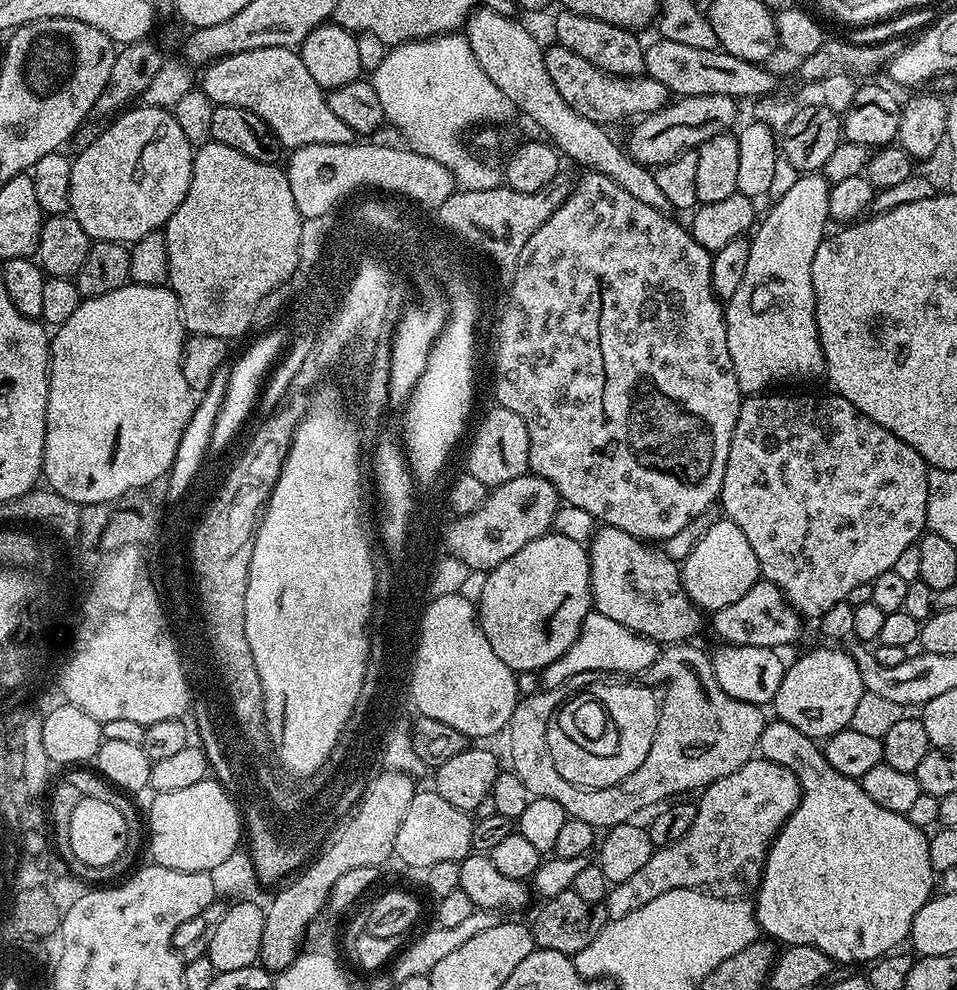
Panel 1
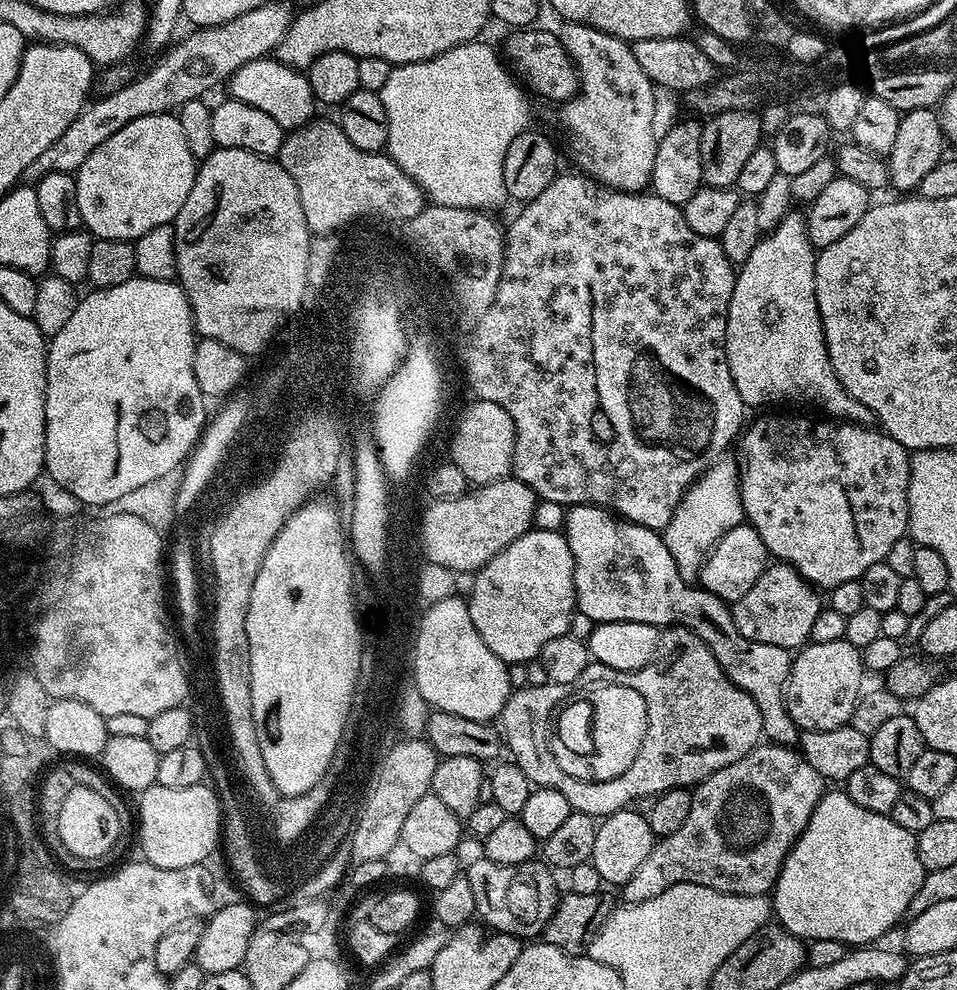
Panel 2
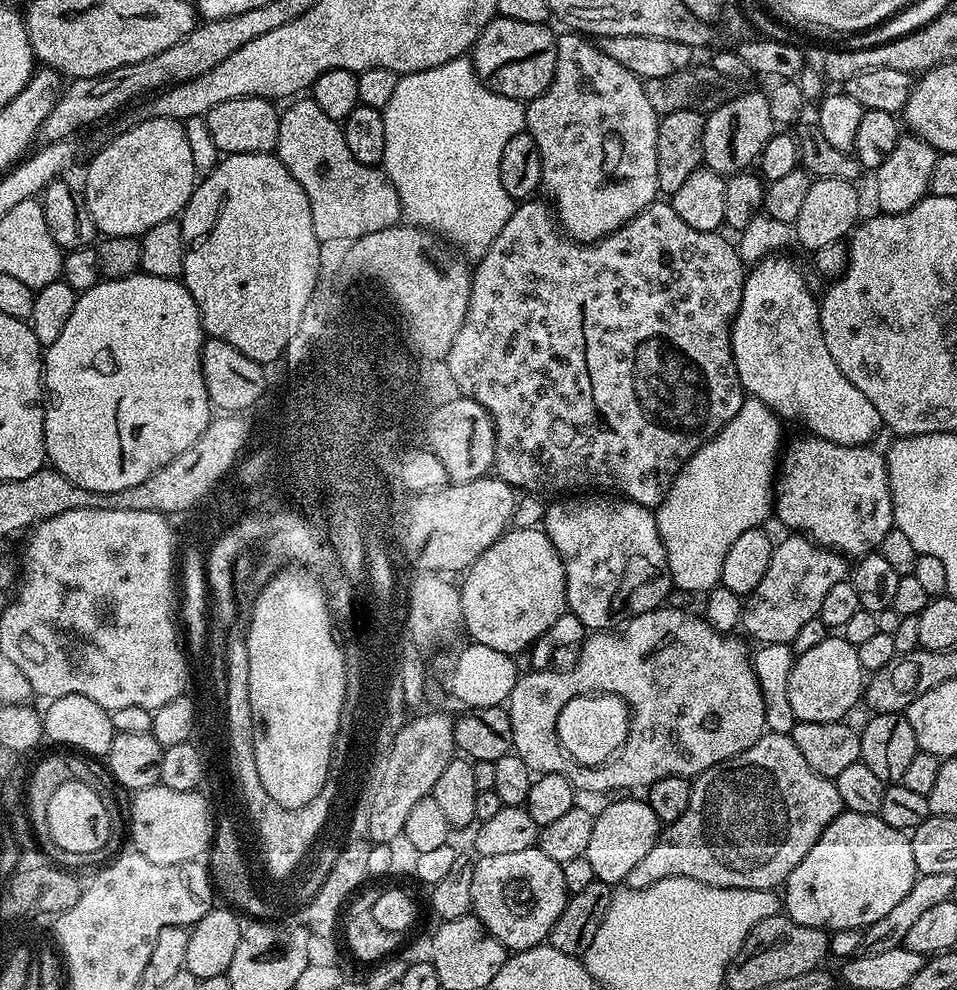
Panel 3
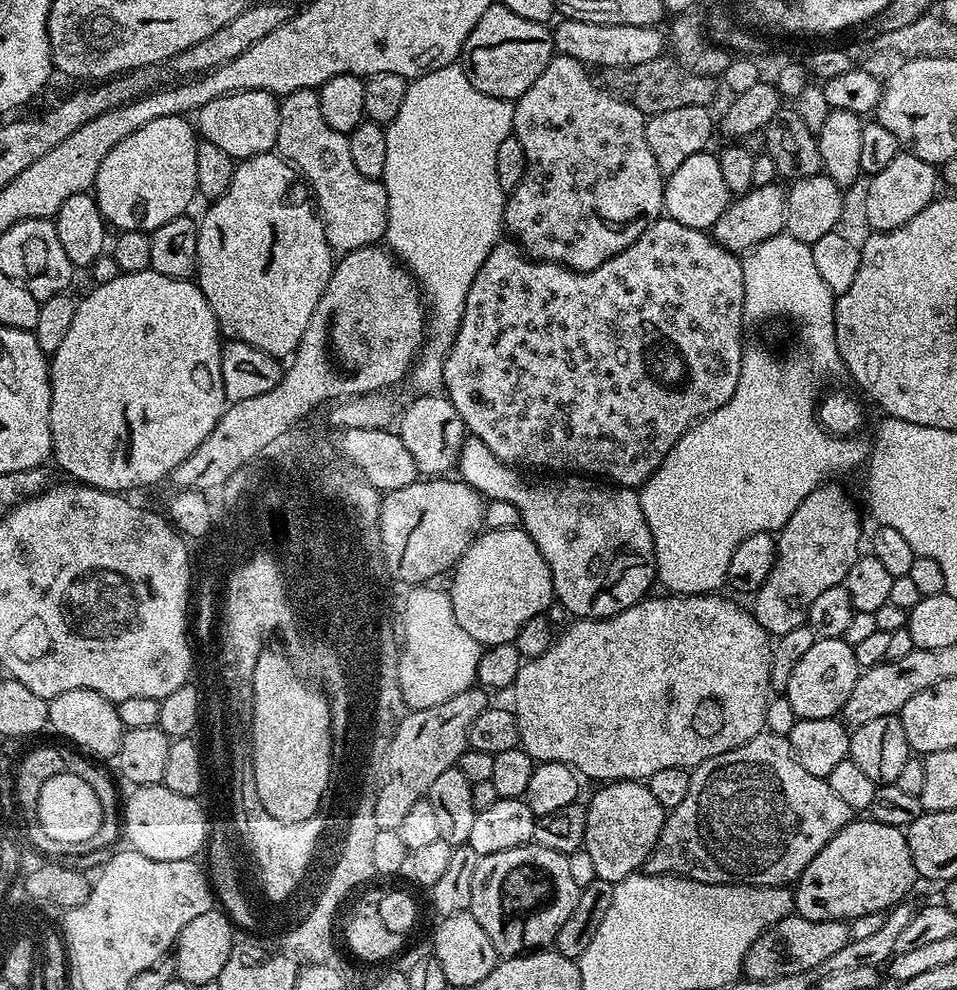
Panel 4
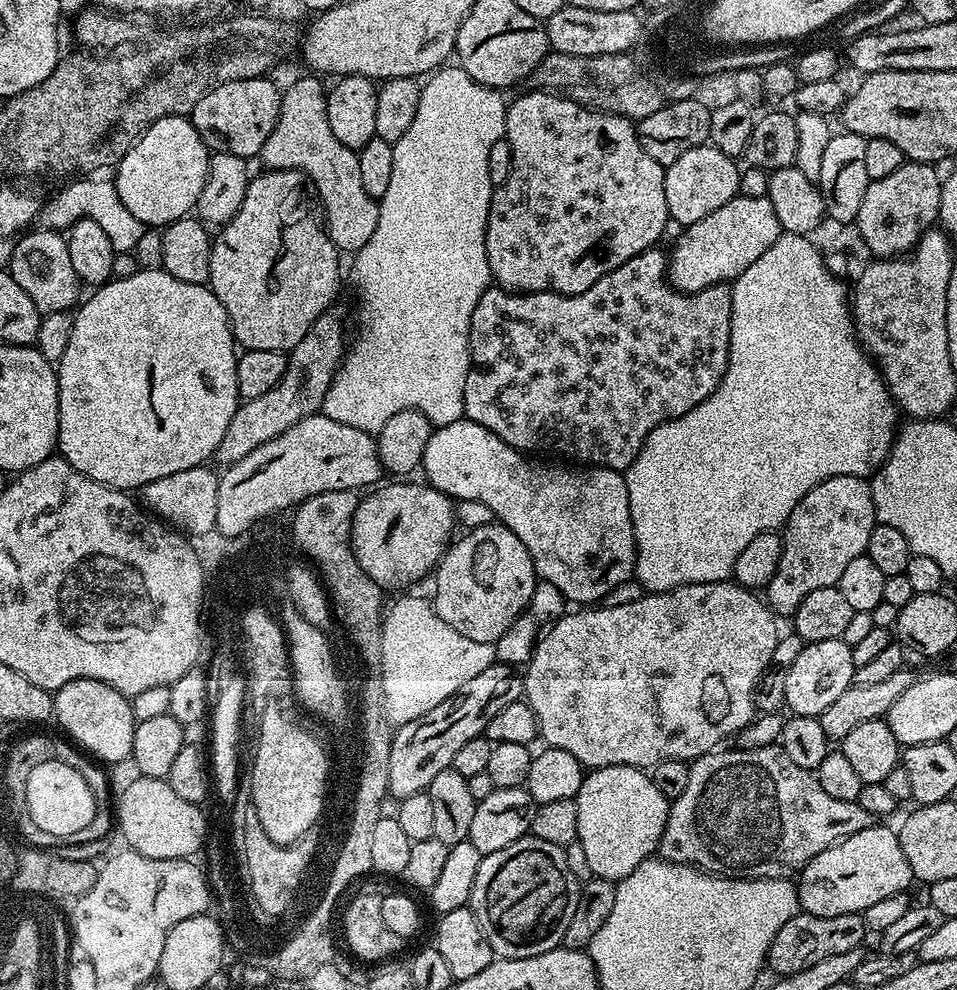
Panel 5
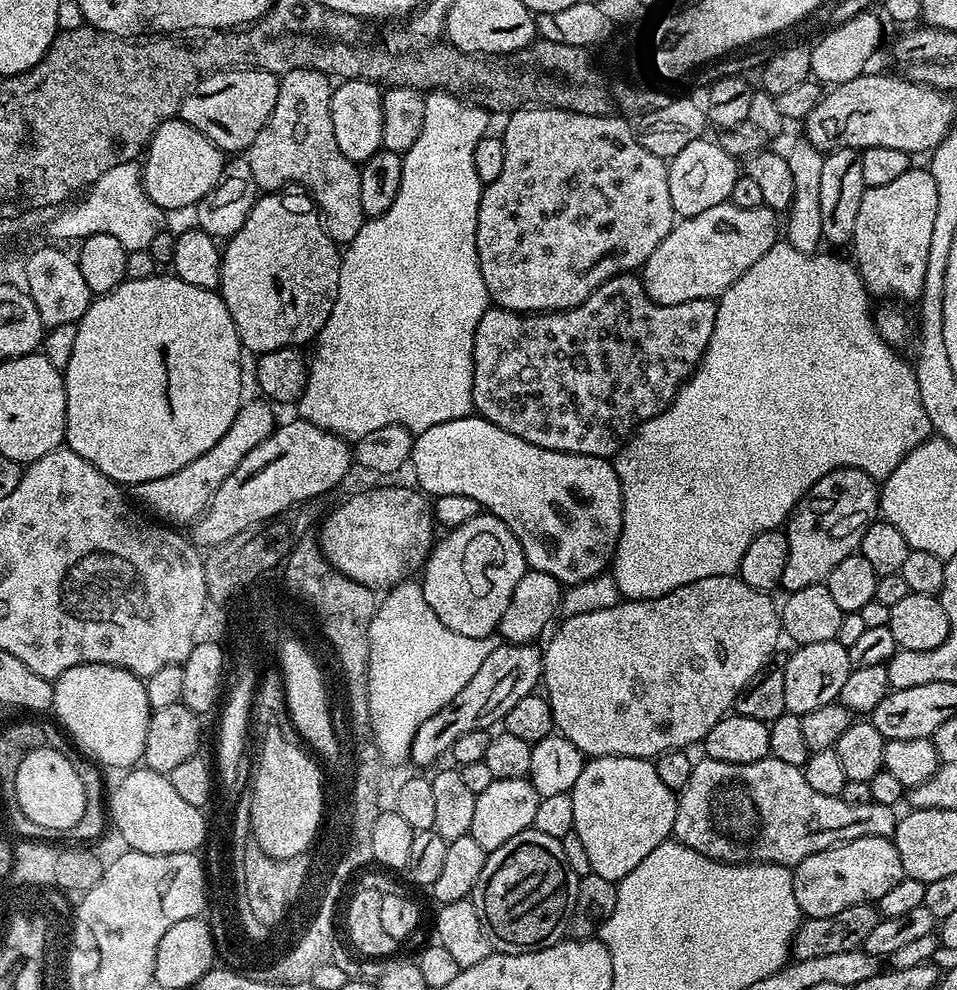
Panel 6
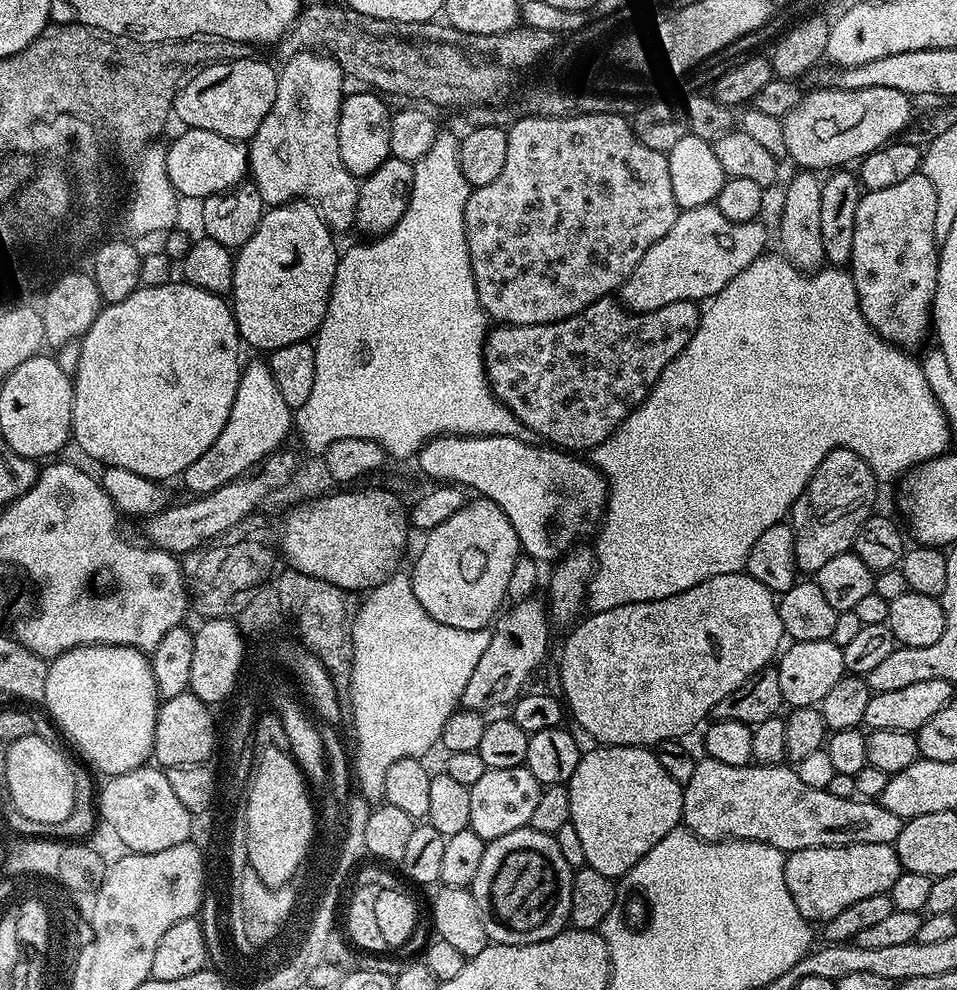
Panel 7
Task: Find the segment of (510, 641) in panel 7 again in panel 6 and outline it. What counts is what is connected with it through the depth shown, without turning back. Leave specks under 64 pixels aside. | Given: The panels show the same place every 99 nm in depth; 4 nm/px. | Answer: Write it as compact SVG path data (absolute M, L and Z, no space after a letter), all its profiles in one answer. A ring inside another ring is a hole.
M501 643L494 654L482 662L474 678L470 678L470 682L466 682L466 686L462 686L462 690L458 690L458 694L454 694L454 698L450 698L450 702L438 710L438 714L430 714L430 718L418 726L412 743L411 763L420 767L417 769L424 770L443 752L445 755L451 750L462 734L470 734L470 730L491 729L491 724L499 725L507 712L518 705L522 698L535 693L544 675L544 658L541 649L536 647L535 643Z

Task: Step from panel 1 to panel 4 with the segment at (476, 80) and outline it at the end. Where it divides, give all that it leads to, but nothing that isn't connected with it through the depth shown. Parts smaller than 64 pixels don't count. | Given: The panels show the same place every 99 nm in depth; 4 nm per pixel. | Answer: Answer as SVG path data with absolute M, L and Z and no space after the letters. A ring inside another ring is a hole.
M448 64L442 70L434 70L425 76L417 76L415 80L411 81L406 90L406 98L402 100L402 110L398 110L398 114L386 125L386 170L382 177L388 199L386 244L391 254L412 273L422 293L422 299L430 309L430 315L426 320L426 339L410 369L410 380L413 380L420 387L419 391L424 394L435 393L443 385L444 360L452 349L452 343L458 334L458 326L466 306L466 294L470 294L474 274L478 274L482 262L486 262L486 258L492 253L492 247L498 243L502 236L506 194L502 190L502 186L498 186L496 167L498 166L498 146L502 146L502 142L506 142L506 138L512 135L513 118L513 101L494 98L490 94L482 94L482 90L474 90L474 86L470 86L470 78L466 78L463 67Z

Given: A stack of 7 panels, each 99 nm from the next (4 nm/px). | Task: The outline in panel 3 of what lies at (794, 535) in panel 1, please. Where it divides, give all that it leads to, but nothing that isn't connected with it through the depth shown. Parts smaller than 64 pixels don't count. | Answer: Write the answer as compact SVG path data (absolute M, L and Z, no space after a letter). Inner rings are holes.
M800 434L797 440L787 441L786 447L782 452L782 459L778 464L778 475L774 481L774 516L796 534L803 534L808 539L813 540L821 548L830 548L841 555L850 558L859 558L867 555L871 551L879 549L882 538L894 526L892 523L892 499L890 498L890 482L888 481L888 461L883 451L875 452L872 446L842 446L838 442L824 440L821 436L811 434Z

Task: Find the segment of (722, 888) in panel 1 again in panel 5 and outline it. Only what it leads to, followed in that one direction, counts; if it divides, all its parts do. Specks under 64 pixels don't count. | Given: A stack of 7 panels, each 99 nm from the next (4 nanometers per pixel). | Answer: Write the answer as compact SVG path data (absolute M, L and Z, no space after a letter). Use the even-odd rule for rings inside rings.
M767 744L761 748L740 748L736 752L724 752L725 750L713 750L705 756L697 756L690 764L690 783L682 793L682 798L671 801L666 818L664 833L660 839L659 855L665 860L675 864L691 864L693 868L702 868L718 876L734 876L738 880L779 880L789 875L788 868L803 869L822 850L834 846L839 840L844 840L850 834L858 834L858 830L866 830L873 827L874 817L867 813L857 801L842 802L842 798L830 798L826 790L816 781L815 771L798 766L790 759L783 748L776 744Z

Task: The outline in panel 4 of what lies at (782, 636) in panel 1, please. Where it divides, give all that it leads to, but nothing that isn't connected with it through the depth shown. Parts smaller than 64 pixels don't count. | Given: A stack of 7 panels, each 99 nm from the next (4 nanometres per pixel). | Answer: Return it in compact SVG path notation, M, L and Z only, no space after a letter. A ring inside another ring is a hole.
M825 482L806 497L790 514L786 526L776 536L776 557L774 570L770 570L770 578L762 582L762 586L751 597L750 611L757 622L773 637L779 638L790 634L790 630L805 627L810 605L830 586L843 584L846 574L850 574L850 566L862 554L860 548L860 512L848 492L840 482Z

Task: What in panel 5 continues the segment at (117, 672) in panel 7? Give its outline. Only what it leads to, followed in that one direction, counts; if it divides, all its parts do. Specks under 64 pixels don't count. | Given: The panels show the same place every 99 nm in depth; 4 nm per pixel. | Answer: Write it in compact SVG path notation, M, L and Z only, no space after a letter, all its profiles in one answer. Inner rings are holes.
M97 680L70 682L54 693L54 716L69 732L67 735L97 761L109 760L116 764L119 760L127 761L131 757L136 719L129 697L123 696L118 690Z

